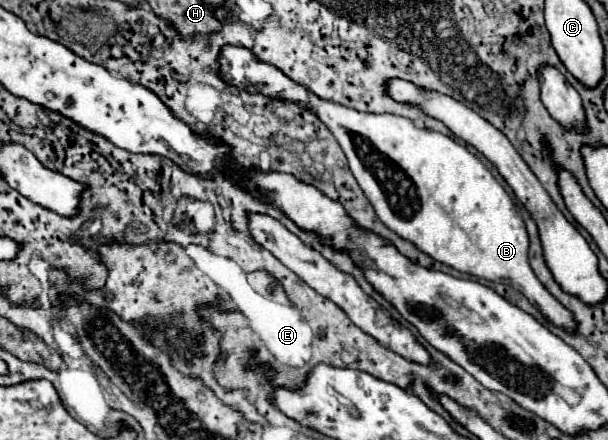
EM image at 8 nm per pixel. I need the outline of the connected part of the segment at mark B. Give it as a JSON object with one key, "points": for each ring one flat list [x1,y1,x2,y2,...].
{"points":[[240,46,222,48,220,64,226,84,312,108,336,136,356,182,390,230,442,264,520,290,552,324,572,328,572,314,550,296,530,268,528,232,510,194,464,144,418,128,402,116,366,114,320,100]]}

